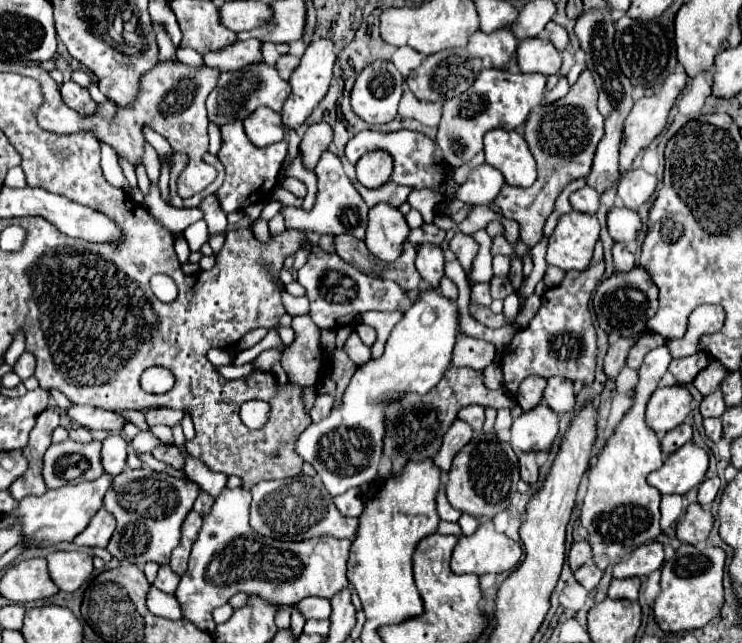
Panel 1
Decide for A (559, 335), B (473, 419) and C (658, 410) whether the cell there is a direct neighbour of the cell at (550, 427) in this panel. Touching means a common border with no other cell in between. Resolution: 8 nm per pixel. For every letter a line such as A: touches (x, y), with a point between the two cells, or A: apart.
A: apart
B: apart
C: apart

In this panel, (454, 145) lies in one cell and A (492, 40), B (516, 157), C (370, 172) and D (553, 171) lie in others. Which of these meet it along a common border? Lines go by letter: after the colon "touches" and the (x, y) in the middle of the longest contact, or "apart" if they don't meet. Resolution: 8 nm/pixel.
A: touches (499, 68)
B: touches (497, 127)
C: apart
D: touches (529, 114)

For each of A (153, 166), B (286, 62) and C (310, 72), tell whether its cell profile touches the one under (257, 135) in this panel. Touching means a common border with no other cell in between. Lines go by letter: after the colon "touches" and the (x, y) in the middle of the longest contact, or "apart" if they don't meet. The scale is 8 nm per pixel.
A: apart
B: apart
C: touches (281, 122)

